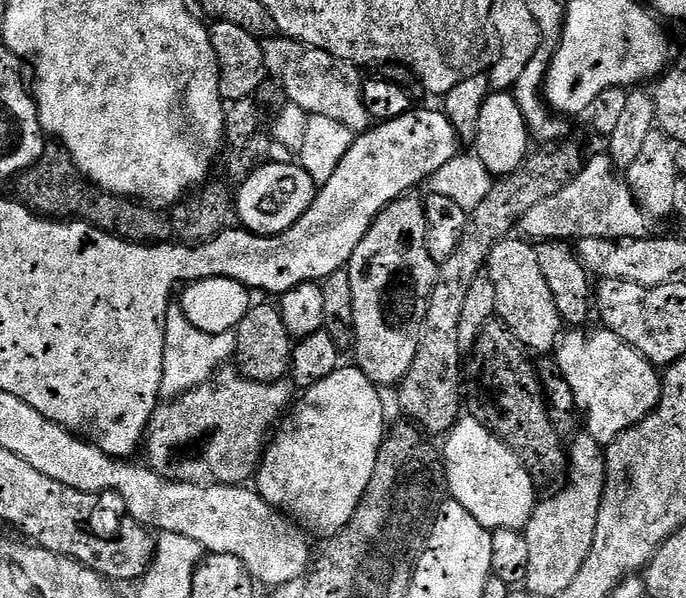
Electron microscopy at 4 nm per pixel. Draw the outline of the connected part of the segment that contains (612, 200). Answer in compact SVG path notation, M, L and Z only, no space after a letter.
M592 159L585 163L574 182L560 188L534 209L534 216L544 223L543 235L548 238L568 238L571 232L577 232L580 238L603 236L611 233L611 228L620 228L627 220L634 219L636 214L637 205L621 177L616 177L602 161Z

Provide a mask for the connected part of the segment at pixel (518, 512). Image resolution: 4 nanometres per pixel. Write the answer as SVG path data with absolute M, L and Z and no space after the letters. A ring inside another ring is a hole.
M461 415L447 429L442 448L442 476L448 479L448 493L486 530L520 530L538 507L533 473L525 472L512 456L514 449L500 440L479 416Z

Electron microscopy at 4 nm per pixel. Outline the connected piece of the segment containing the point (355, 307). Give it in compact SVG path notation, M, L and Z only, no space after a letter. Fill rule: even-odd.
M405 194L392 204L387 204L379 212L368 233L358 242L352 259L346 265L352 291L350 328L356 331L357 361L355 360L355 363L373 382L382 383L391 380L394 386L399 385L400 381L408 375L420 349L420 336L416 334L408 336L408 323L411 322L416 308L407 300L407 296L412 292L412 280L419 278L420 267L427 262L428 256L430 257L424 200L420 198L415 200L413 196L415 195Z

